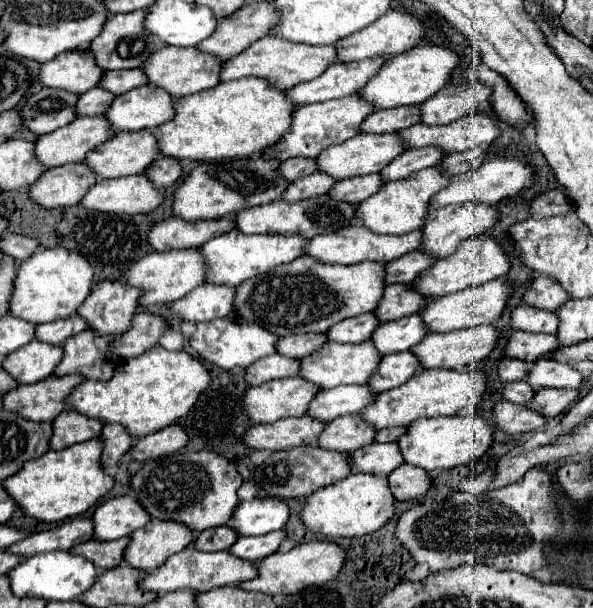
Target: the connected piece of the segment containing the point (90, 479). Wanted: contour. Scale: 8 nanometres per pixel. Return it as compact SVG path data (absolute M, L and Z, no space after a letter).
M91 439L77 443L61 451L47 451L39 459L27 461L15 477L3 481L7 493L21 505L21 509L37 521L57 523L77 515L83 515L99 503L115 485L115 479L101 467L103 439Z

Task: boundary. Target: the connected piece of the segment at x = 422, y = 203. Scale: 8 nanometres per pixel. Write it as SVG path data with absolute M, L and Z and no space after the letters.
M429 167L423 171L413 173L411 177L389 181L379 193L371 195L367 201L361 201L357 205L357 217L363 221L363 225L375 233L389 233L389 235L403 235L415 229L421 229L425 225L425 217L431 209L431 199L435 193L445 189L451 183L451 175L441 171L439 167Z

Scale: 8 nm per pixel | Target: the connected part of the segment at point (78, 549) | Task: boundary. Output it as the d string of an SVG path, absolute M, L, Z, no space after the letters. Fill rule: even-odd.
M123 537L123 539L117 539L117 541L91 539L91 541L75 545L75 549L71 549L71 551L91 559L99 569L103 569L103 567L113 569L113 567L123 563L123 553L125 553L129 541L131 541L129 537ZM119 549L121 549L121 561L119 561Z

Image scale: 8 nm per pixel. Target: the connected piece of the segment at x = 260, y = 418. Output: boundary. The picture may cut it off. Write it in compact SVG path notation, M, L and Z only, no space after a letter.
M303 377L269 381L267 385L251 387L245 393L245 409L253 423L275 423L283 417L303 417L319 391L319 385Z

